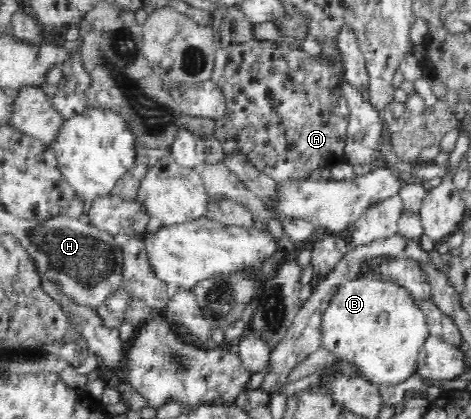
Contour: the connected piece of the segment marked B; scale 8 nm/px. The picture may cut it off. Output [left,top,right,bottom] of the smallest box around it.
[319,276,429,385]

